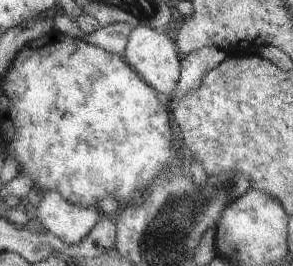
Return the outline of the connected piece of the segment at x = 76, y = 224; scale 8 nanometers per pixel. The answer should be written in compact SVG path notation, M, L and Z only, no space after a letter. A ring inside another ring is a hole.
M56 191L44 194L34 215L47 231L69 245L79 245L102 217L98 209L72 204Z

